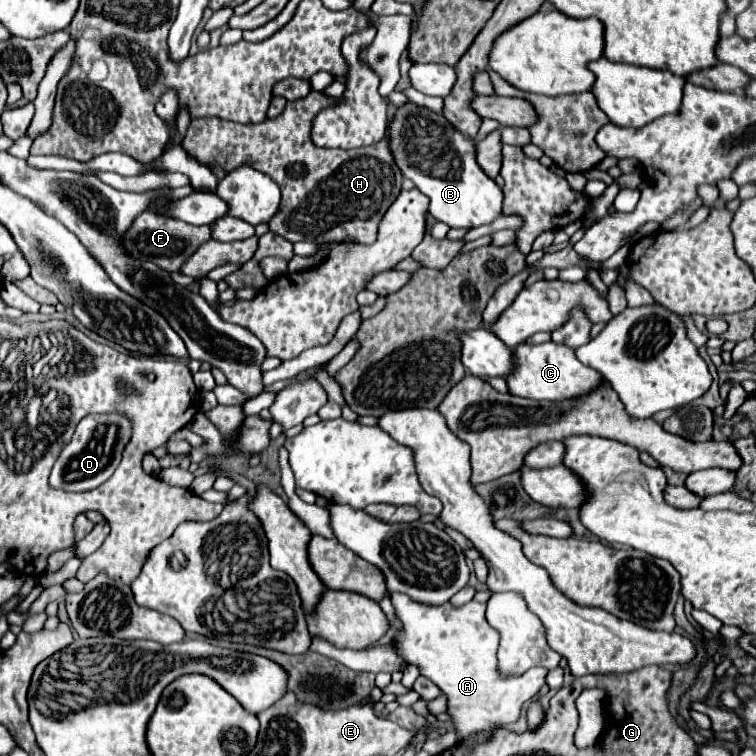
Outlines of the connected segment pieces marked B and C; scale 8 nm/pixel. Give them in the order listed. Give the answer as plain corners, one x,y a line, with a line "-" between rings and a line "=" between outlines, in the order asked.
411,101
397,107
387,123
387,139
391,143
393,159
403,173
405,179
411,179
413,185
429,197
429,213
449,227
479,227
485,223
491,223
501,215
501,201
503,193
499,185
483,173
483,169
475,161
475,141
471,137
465,137
459,133
441,113
433,113
427,107
419,107
=
553,341
539,343
539,345
521,343
519,347
515,347
513,359
515,359
513,375
505,377
505,381
507,381
509,393
515,397
527,397
527,399
537,399
537,401
543,401
543,399
563,401
563,399
585,395
601,383
601,375
595,369
583,365
575,357
575,351
571,347
557,345

